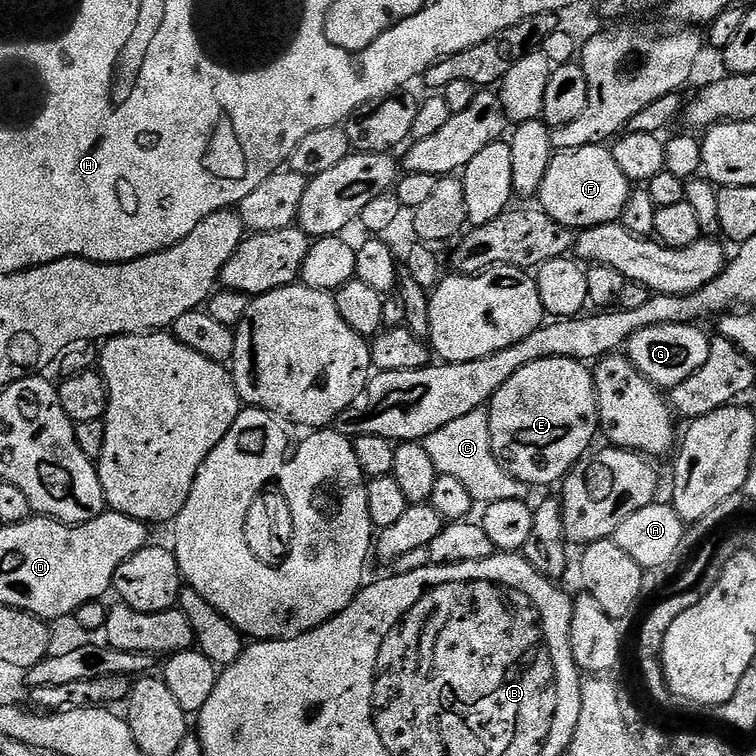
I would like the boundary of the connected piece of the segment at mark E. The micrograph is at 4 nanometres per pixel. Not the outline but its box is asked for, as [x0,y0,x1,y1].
[487,358,600,485]

